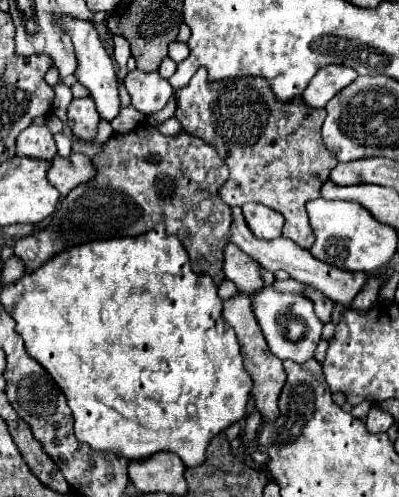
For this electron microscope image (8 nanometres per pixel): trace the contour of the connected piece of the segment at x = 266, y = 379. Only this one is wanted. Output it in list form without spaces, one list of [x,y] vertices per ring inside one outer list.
[[[238,290],[236,296],[224,300],[222,316],[236,332],[236,338],[238,338],[238,344],[240,344],[240,352],[242,352],[242,360],[244,360],[244,368],[248,370],[248,374],[254,380],[254,388],[252,388],[254,404],[256,404],[258,412],[264,416],[264,420],[268,422],[268,420],[276,418],[276,414],[278,414],[278,406],[276,404],[278,404],[278,394],[280,394],[280,390],[284,386],[284,380],[286,380],[286,372],[282,368],[282,360],[276,358],[268,350],[264,334],[262,334],[262,330],[260,330],[260,326],[256,322],[256,316],[254,316],[254,310],[252,310],[254,294],[256,292],[242,292],[242,290]]]

